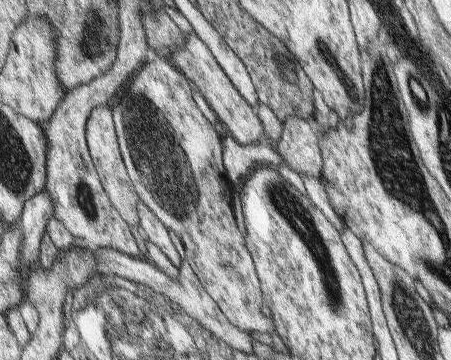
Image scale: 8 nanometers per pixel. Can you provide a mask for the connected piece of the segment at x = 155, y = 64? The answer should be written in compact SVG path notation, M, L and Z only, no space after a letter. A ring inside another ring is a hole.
M150 50L146 65L142 65L142 71L131 77L111 105L124 165L142 203L158 217L160 223L180 233L178 237L186 249L186 263L190 263L188 267L194 270L204 289L216 301L230 323L249 334L273 333L272 319L262 313L264 291L260 291L261 281L258 281L259 277L256 277L254 263L252 263L253 257L250 257L249 248L244 245L244 237L238 231L236 221L234 221L234 211L230 205L232 191L228 187L226 169L222 165L222 136L196 105L189 81L178 69L172 67L172 63L166 59L166 56L167 52L156 54ZM202 183L208 185L210 189L214 189L214 185L220 189L226 187L224 191L226 199L208 199L216 209L208 207L210 211L204 211L204 217L202 217ZM212 221L222 223L224 227L212 229L212 235L210 235L208 233L210 229L202 229L202 227L206 227Z

